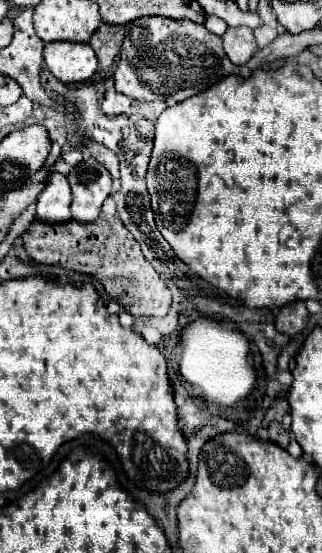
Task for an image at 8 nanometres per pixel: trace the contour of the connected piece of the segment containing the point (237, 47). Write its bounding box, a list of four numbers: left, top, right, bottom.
[222,25,258,65]

